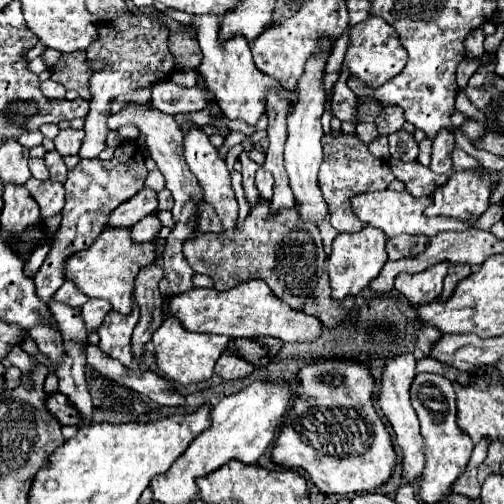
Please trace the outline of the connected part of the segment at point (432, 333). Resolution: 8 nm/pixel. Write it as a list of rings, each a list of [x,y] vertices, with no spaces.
[[[423,324],[417,332],[417,340],[415,340],[415,348],[417,348],[417,356],[425,358],[431,352],[431,346],[441,338],[441,332],[437,332],[437,328]]]

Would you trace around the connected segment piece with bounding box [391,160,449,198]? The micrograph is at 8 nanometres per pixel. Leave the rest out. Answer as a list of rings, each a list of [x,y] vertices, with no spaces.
[[[393,160],[391,170],[395,174],[395,178],[403,180],[407,186],[407,192],[413,194],[415,198],[421,196],[431,196],[441,184],[445,184],[449,180],[449,176],[445,174],[435,174],[429,168],[421,166],[419,162],[399,162]]]

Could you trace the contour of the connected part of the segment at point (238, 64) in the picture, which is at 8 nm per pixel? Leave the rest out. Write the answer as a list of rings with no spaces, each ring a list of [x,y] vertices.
[[[213,14],[199,16],[199,20],[193,20],[189,26],[193,28],[193,38],[199,42],[199,48],[203,54],[203,62],[199,64],[197,72],[205,80],[205,86],[215,94],[215,100],[221,112],[231,120],[239,118],[255,126],[261,114],[265,112],[267,92],[269,90],[279,92],[281,84],[277,84],[277,80],[273,80],[271,76],[265,76],[263,72],[255,68],[249,44],[243,36],[235,36],[233,40],[227,40],[225,44],[219,42],[219,28],[221,28],[219,16],[213,16]]]

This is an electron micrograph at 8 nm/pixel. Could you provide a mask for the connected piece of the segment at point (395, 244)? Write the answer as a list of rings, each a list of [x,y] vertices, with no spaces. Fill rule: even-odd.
[[[401,234],[395,238],[387,238],[387,254],[389,260],[401,260],[401,258],[409,258],[409,256],[417,256],[425,250],[429,238],[427,236],[409,236],[409,234]]]

